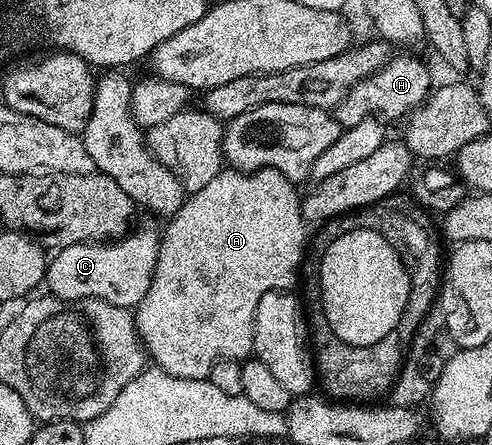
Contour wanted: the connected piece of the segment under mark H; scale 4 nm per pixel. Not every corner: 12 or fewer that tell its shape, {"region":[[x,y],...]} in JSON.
{"region":[[392,56],[333,113],[340,127],[406,119],[432,89],[425,63]]}

